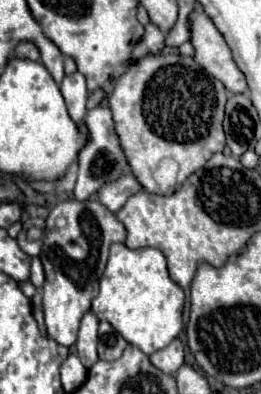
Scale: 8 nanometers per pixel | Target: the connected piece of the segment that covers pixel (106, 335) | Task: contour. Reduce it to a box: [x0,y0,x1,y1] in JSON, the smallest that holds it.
[98,322,128,360]

